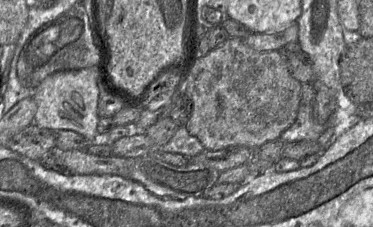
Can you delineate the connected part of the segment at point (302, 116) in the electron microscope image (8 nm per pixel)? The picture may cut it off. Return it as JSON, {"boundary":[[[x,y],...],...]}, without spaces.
{"boundary":[[[300,100],[296,120],[281,134],[280,140],[285,143],[301,140],[318,141],[325,128],[326,125],[320,125],[315,121],[313,104],[304,104]]]}

